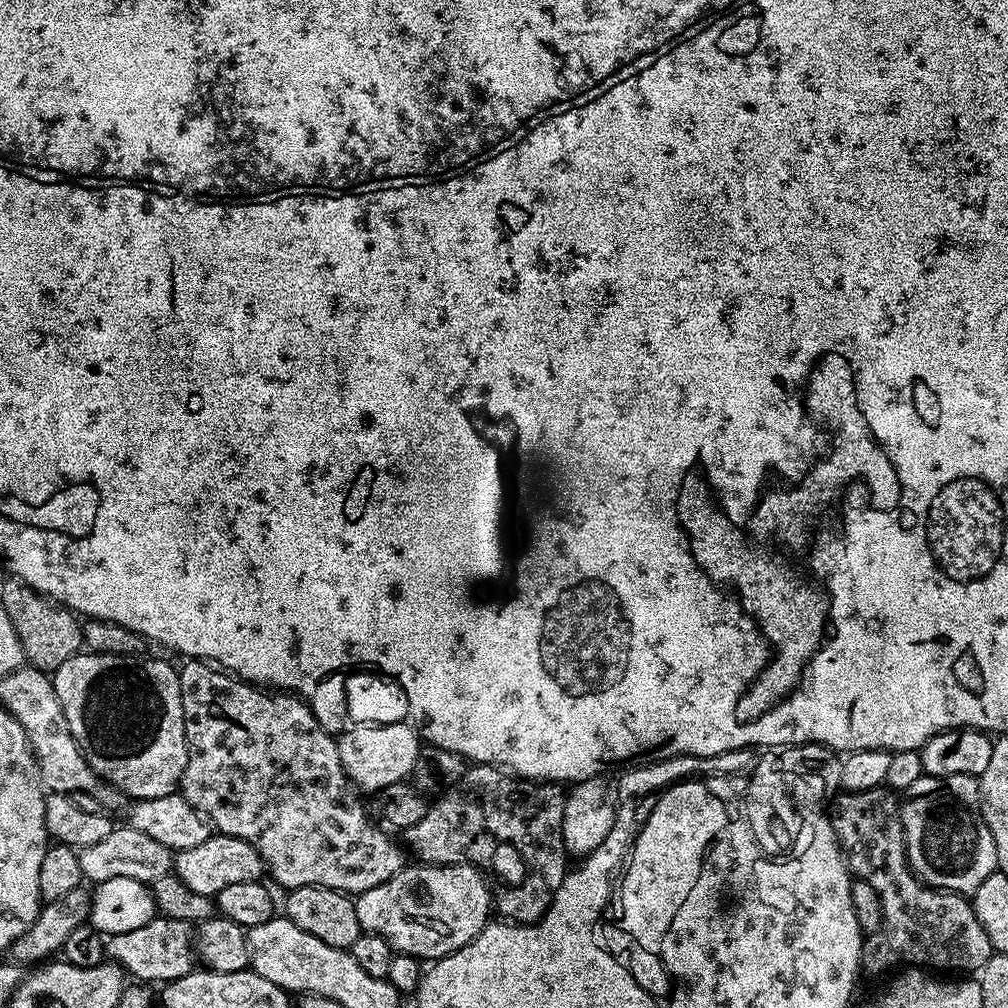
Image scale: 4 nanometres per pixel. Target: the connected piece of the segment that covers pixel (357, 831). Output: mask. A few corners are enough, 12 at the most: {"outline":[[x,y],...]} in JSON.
{"outline":[[179,665],[179,791],[284,890],[406,867],[299,696]]}

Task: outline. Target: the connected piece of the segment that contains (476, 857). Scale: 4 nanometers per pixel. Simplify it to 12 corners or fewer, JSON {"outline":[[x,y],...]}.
{"outline":[[469,767],[403,829],[471,864],[501,917],[541,920],[570,871],[566,792]]}

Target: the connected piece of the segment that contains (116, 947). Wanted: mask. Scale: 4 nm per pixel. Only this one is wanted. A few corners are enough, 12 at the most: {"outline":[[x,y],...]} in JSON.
{"outline":[[157,915],[104,942],[137,981],[193,971],[194,932]]}

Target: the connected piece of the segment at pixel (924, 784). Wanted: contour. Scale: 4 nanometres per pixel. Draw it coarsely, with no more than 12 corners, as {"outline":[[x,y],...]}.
{"outline":[[923,776],[900,800],[922,884],[971,894],[997,871],[980,781]]}

